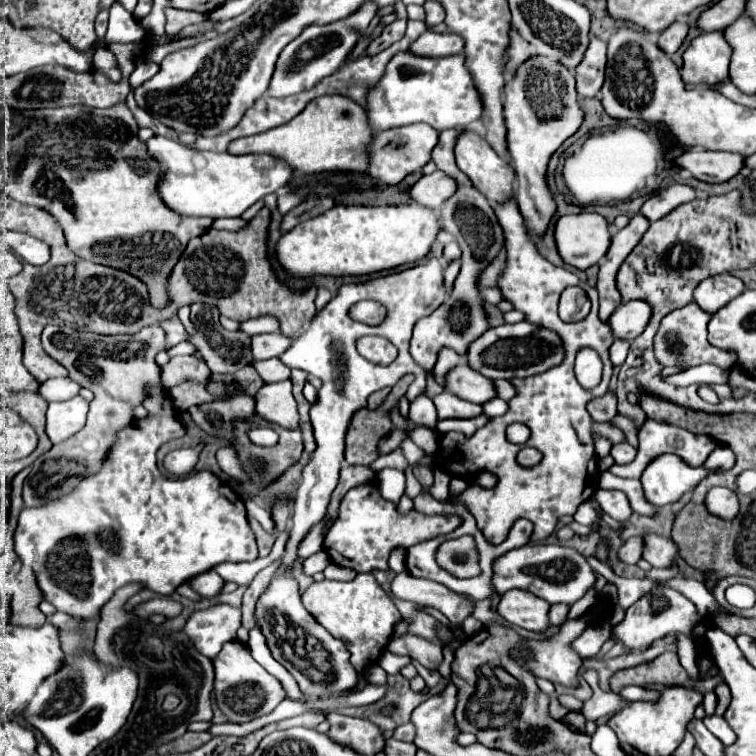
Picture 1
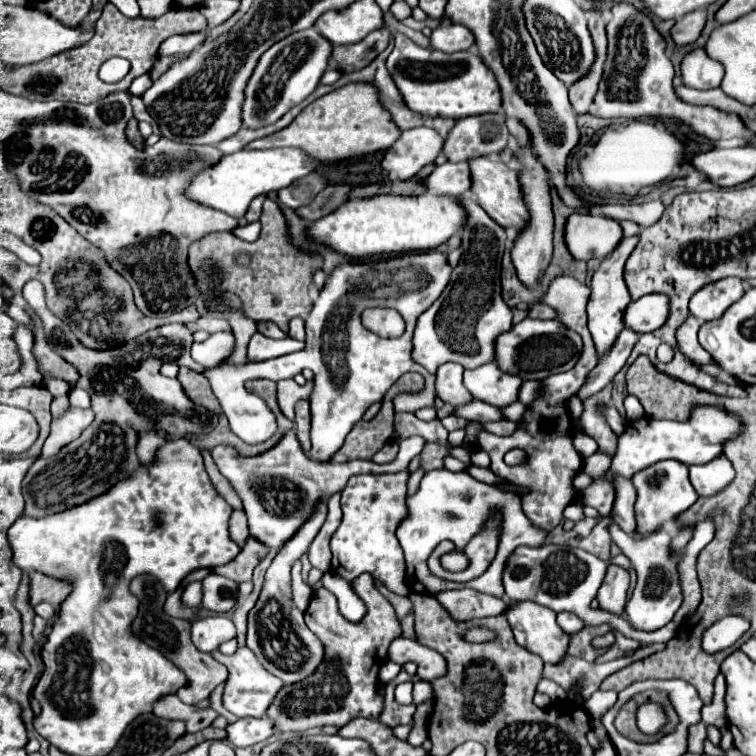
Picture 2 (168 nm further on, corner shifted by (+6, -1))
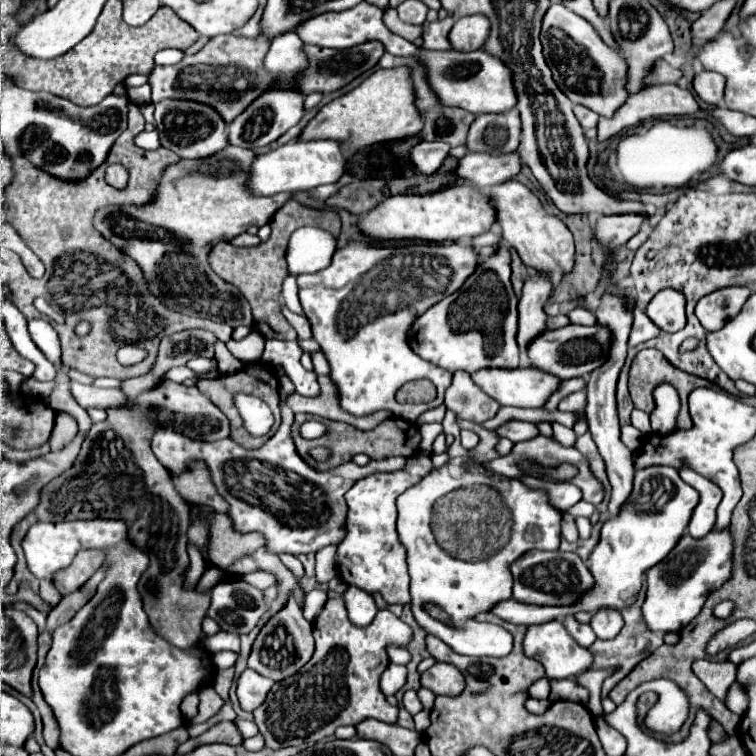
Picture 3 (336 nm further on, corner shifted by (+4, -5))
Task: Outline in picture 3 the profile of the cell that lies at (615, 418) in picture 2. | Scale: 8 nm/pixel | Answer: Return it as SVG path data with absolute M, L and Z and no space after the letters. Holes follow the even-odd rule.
M623 425L623 427L621 427L621 441L633 451L633 449L637 449L637 447L641 445L643 433L637 431L633 425Z

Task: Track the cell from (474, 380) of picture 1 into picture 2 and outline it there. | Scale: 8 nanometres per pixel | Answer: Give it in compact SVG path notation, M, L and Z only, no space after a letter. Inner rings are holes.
M487 363L473 371L465 371L465 387L469 387L471 395L483 403L491 403L495 407L507 407L517 401L523 379L519 375L511 375L501 371L499 365Z

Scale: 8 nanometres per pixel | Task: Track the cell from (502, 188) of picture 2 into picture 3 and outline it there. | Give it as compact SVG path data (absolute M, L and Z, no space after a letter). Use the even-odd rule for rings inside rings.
M509 179L493 187L487 197L493 203L497 223L503 229L503 241L507 241L513 249L517 249L521 261L527 267L549 273L555 279L573 269L575 247L571 231L555 215L547 215L541 207L541 201L523 183Z

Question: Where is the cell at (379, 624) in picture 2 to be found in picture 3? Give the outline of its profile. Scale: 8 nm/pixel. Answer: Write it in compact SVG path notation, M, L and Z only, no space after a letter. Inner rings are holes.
M331 597L325 603L313 621L315 653L311 661L293 677L275 683L265 703L253 711L267 747L281 749L287 745L315 743L331 737L339 725L357 725L367 717L383 723L397 721L399 709L385 701L379 689L379 677L389 665L387 647L407 645L413 637L413 629L389 609L381 609L373 623L363 629L353 627L346 614L342 597Z

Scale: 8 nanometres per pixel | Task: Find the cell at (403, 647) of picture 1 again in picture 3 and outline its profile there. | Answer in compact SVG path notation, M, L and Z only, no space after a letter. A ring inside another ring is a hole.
M435 663L421 675L421 687L431 689L435 695L459 695L465 679L451 663Z

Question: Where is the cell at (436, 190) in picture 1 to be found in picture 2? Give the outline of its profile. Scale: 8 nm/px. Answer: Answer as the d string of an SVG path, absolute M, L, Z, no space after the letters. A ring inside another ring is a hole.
M469 161L463 163L445 163L439 165L427 179L429 191L433 195L463 195L471 187L471 171Z

